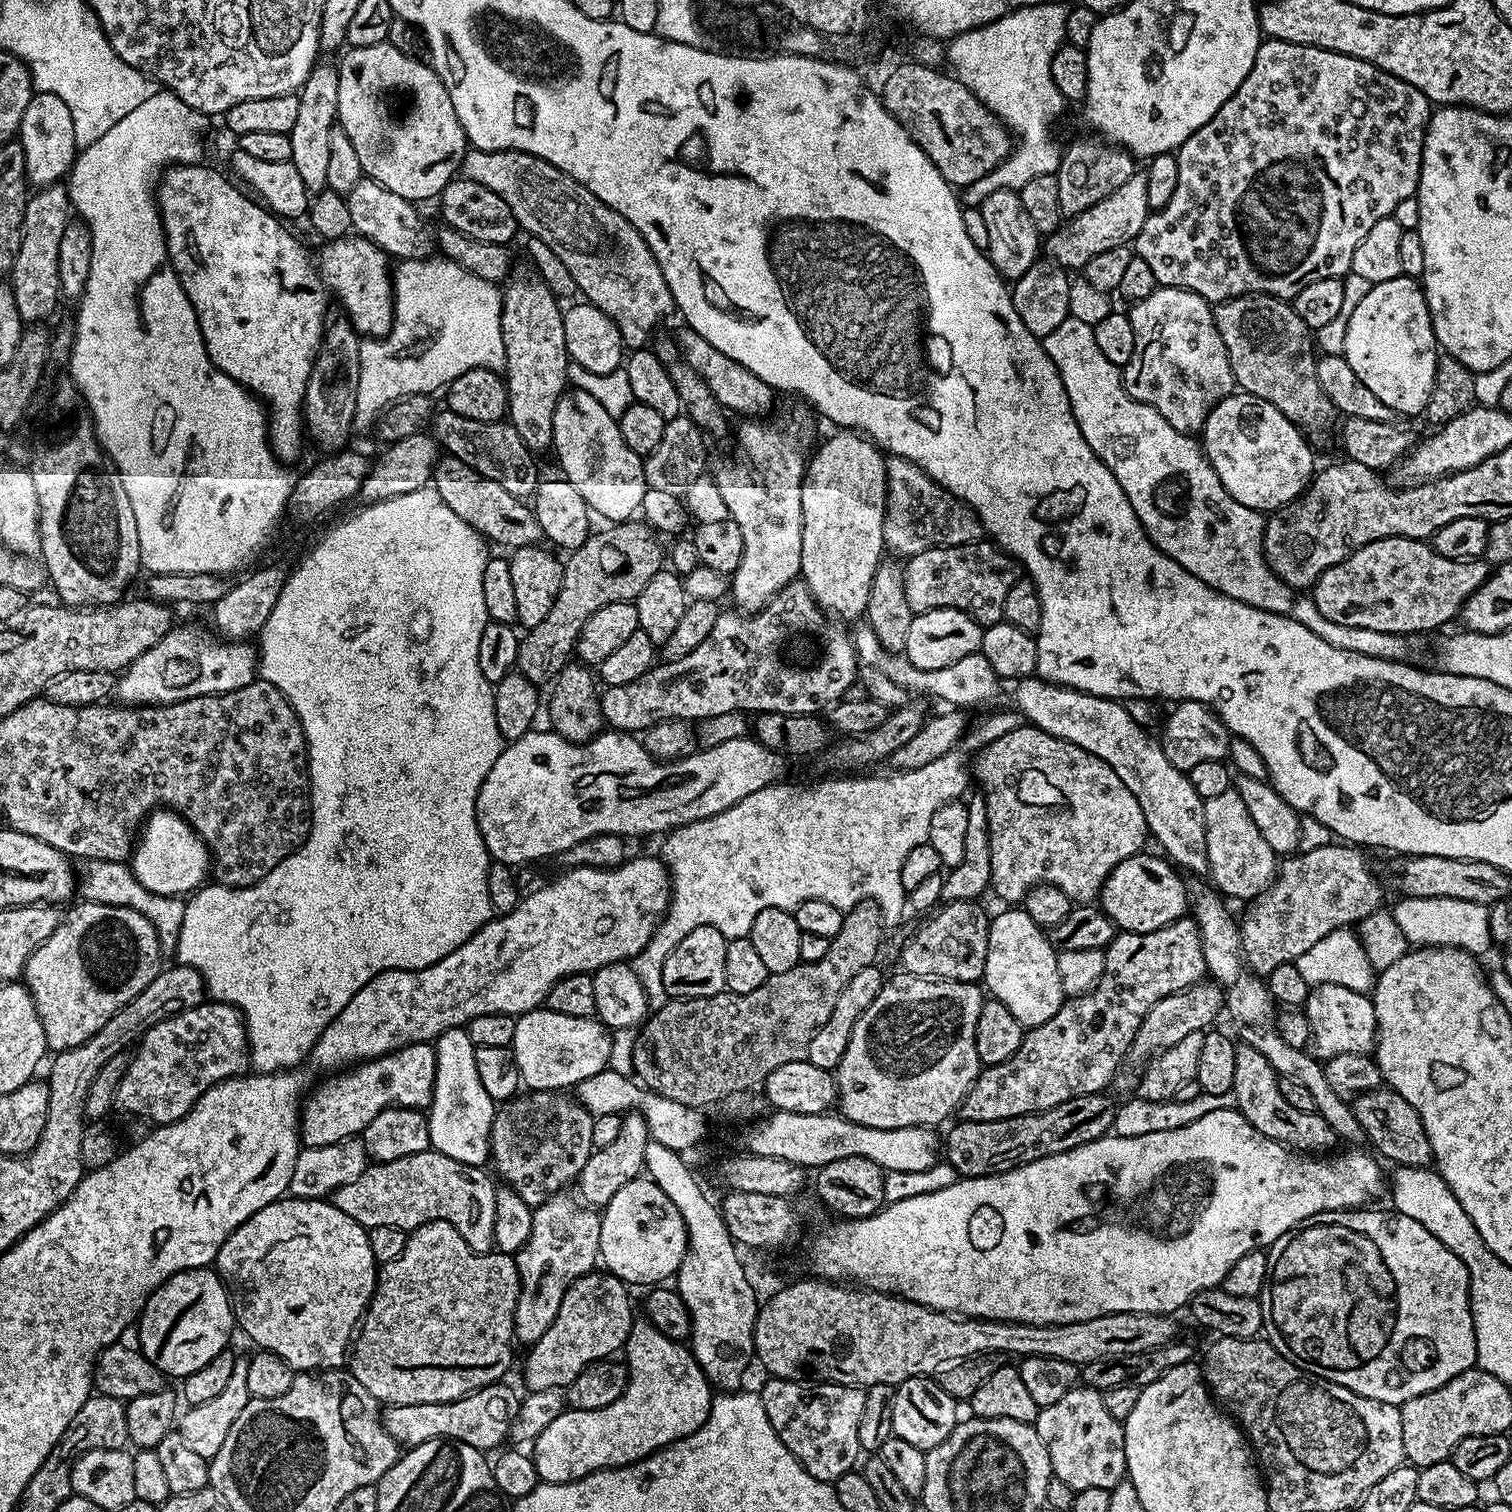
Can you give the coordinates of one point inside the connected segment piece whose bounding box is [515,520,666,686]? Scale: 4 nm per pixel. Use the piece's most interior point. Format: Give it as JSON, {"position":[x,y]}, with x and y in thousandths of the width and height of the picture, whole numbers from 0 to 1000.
{"position":[406,374]}

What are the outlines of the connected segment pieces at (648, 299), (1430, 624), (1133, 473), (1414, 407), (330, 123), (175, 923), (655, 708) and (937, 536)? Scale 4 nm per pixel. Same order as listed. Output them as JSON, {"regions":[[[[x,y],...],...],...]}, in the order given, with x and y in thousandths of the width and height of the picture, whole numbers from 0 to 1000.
{"regions":[[[[312,98],[307,102],[306,116],[308,119],[313,119],[327,126],[327,128],[329,128],[329,131],[333,132],[335,136],[340,139],[342,149],[346,153],[347,151],[349,156],[355,156],[358,160],[361,160],[364,165],[372,171],[372,175],[377,179],[378,183],[382,187],[386,198],[396,205],[399,206],[407,213],[412,222],[413,231],[420,231],[427,229],[432,224],[431,219],[446,206],[444,192],[438,181],[438,176],[435,176],[425,155],[422,155],[422,152],[417,149],[417,147],[414,147],[411,142],[403,139],[403,136],[393,131],[393,128],[390,128],[388,123],[369,112],[369,110],[353,102],[343,99],[322,101]]],[[[920,354],[911,358],[906,358],[885,372],[885,374],[880,374],[880,377],[877,377],[870,383],[866,394],[874,406],[880,409],[880,411],[885,411],[885,414],[898,414],[901,417],[924,419],[947,418],[965,408],[972,393],[975,393],[975,390],[980,388],[985,380],[985,374],[981,370],[954,369],[954,366],[951,366],[946,359],[933,357],[929,354]]],[[[706,209],[702,216],[694,218],[694,221],[689,224],[689,227],[701,246],[708,271],[713,279],[713,284],[716,284],[716,290],[721,292],[721,298],[726,300],[734,313],[739,316],[739,321],[742,321],[745,329],[747,329],[747,335],[750,335],[750,340],[753,340],[762,360],[787,377],[787,380],[795,382],[795,385],[803,390],[813,396],[819,396],[819,398],[832,401],[832,403],[838,405],[854,405],[856,390],[841,379],[836,368],[837,342],[827,335],[821,335],[821,332],[813,329],[803,308],[800,308],[796,301],[794,292],[790,288],[776,284],[776,282],[774,282],[774,279],[763,271],[763,269],[758,269],[758,266],[753,266],[746,262],[741,241],[734,239],[734,237],[726,231],[723,215]]],[[[927,181],[925,184],[919,184],[919,187],[907,188],[906,194],[898,200],[896,208],[893,208],[893,216],[890,216],[890,237],[893,239],[893,245],[901,250],[901,253],[919,271],[927,276],[937,275],[944,269],[946,258],[948,255],[948,245],[951,228],[947,218],[947,211],[944,200],[942,196],[942,191],[938,185]]],[[[210,41],[202,54],[197,59],[197,76],[194,83],[190,87],[193,109],[200,118],[204,128],[214,126],[217,124],[216,114],[218,107],[218,86],[224,82],[224,52],[224,44],[222,42]]],[[[56,569],[52,574],[52,590],[56,596],[62,598],[72,598],[76,601],[88,601],[91,602],[102,612],[106,621],[106,626],[109,630],[114,631],[116,629],[118,616],[120,615],[120,606],[122,596],[118,593],[108,593],[102,591],[91,583],[87,573],[78,569]]],[[[524,385],[519,388],[506,402],[497,406],[489,404],[477,404],[472,417],[467,425],[454,435],[435,438],[425,448],[414,451],[414,454],[402,455],[397,460],[397,466],[403,482],[416,485],[425,485],[430,480],[441,476],[462,478],[475,472],[491,471],[502,472],[542,472],[554,463],[559,462],[567,450],[566,427],[560,415],[548,409],[537,395],[537,391],[531,385]]],[[[588,301],[587,335],[585,337],[585,362],[591,368],[600,369],[610,364],[646,359],[651,354],[643,335],[619,320],[604,306]]]]}

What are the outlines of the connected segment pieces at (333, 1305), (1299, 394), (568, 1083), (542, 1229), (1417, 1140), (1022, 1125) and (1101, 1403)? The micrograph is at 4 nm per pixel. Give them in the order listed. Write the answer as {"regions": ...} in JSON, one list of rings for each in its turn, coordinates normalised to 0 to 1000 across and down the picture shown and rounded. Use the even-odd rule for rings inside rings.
{"regions":[[[[186,792],[182,794],[179,798],[171,800],[144,827],[142,834],[142,841],[146,842],[146,846],[147,847],[151,856],[153,860],[153,870],[155,875],[167,886],[170,892],[175,894],[180,894],[184,898],[188,900],[190,903],[196,907],[208,907],[210,906],[225,906],[228,904],[229,900],[231,897],[231,890],[234,886],[234,882],[237,876],[241,872],[243,866],[243,862],[246,860],[246,856],[249,853],[249,845],[250,843],[250,837],[247,829],[245,829],[245,821],[243,821],[243,813],[240,812],[231,803],[226,803],[216,793],[214,794],[196,794],[195,792]]],[[[829,193],[827,196],[817,196],[815,198],[806,199],[804,202],[803,208],[804,210],[804,218],[806,221],[808,221],[808,226],[811,229],[811,234],[813,237],[813,245],[817,251],[817,257],[821,259],[826,259],[837,266],[840,266],[840,269],[843,269],[853,280],[856,280],[862,286],[863,289],[868,290],[868,288],[874,288],[880,282],[881,277],[884,277],[885,273],[880,266],[880,263],[877,263],[877,261],[874,261],[874,255],[872,255],[872,250],[870,249],[870,239],[872,235],[869,232],[868,220],[864,216],[864,213],[861,213],[861,210],[858,210],[858,208],[854,204],[854,200],[851,198],[846,198],[845,196],[839,196],[836,193]]],[[[358,665],[341,673],[338,694],[341,698],[345,715],[350,720],[355,722],[376,721],[402,706],[405,686],[396,674],[377,673],[377,671],[369,671]]],[[[373,790],[364,791],[360,796],[353,800],[350,820],[340,831],[344,843],[340,884],[347,890],[354,889],[361,880],[364,880],[364,874],[366,874],[374,853],[382,845],[392,841],[397,833],[397,804],[392,800],[384,802],[384,797],[374,792]]],[[[913,718],[896,726],[894,731],[904,756],[907,756],[907,759],[916,768],[921,767],[921,771],[927,772],[944,772],[948,769],[946,753],[943,753],[940,739],[938,739],[938,734],[935,734],[935,731],[933,731],[933,729],[927,726],[927,724],[917,718]]],[[[724,722],[713,726],[708,726],[696,733],[688,735],[676,737],[671,739],[660,739],[657,742],[642,742],[635,741],[623,754],[623,765],[628,771],[631,771],[633,778],[657,778],[659,775],[667,775],[675,772],[677,770],[687,769],[687,766],[694,766],[697,763],[702,763],[705,761],[710,761],[713,758],[718,758],[718,755],[724,755],[726,753],[733,751],[739,741],[739,733],[733,724]]],[[[712,917],[707,919],[697,930],[688,932],[685,946],[694,962],[696,975],[702,978],[710,986],[721,985],[721,983],[735,985],[744,978],[745,954],[743,942],[731,933],[730,922],[726,918]]]]}

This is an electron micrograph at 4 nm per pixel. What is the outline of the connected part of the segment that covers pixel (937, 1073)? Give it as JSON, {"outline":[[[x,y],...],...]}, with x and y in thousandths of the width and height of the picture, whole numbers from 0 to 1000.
{"outline":[[[599,642],[595,645],[588,645],[585,647],[583,655],[581,655],[581,660],[578,660],[573,671],[567,673],[565,684],[562,684],[562,692],[560,692],[560,697],[557,697],[557,702],[552,708],[555,737],[568,745],[580,747],[621,745],[629,735],[630,737],[634,733],[638,724],[649,708],[644,692],[647,671],[649,671],[652,661],[649,651],[633,648],[614,648]]]}

